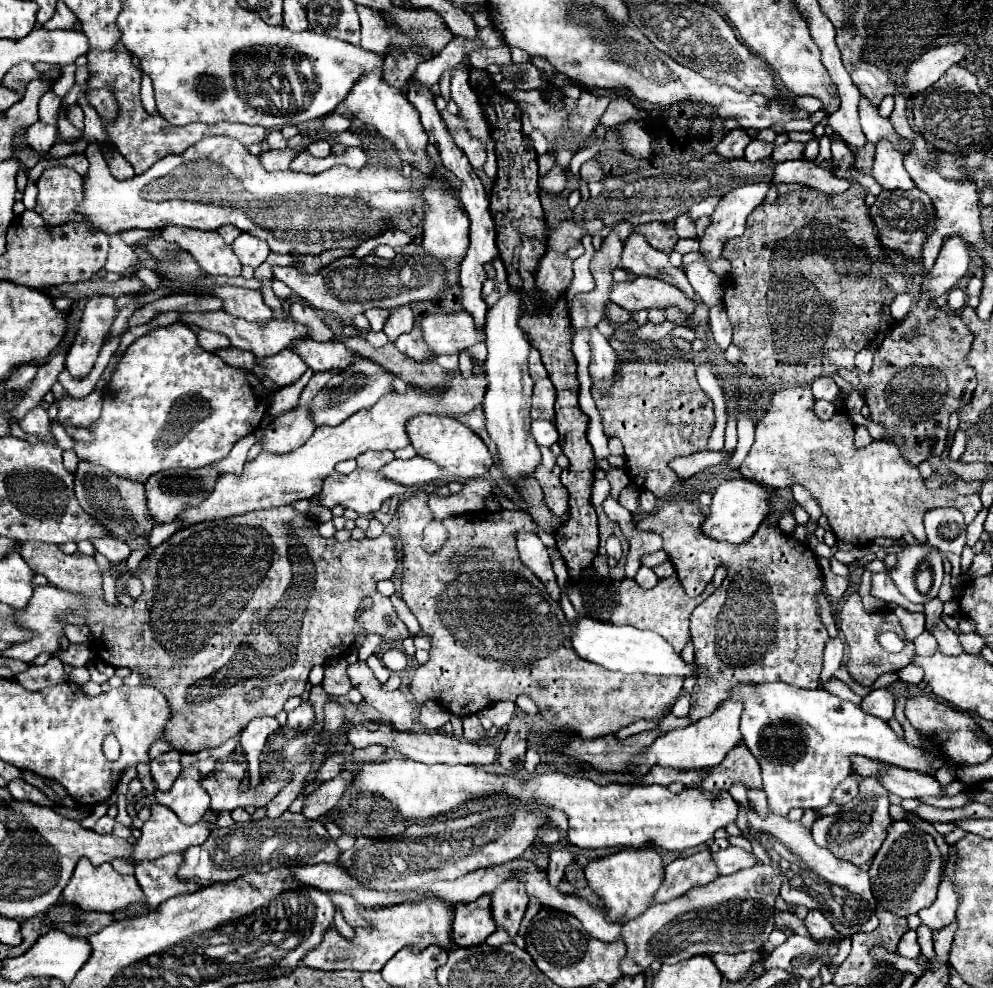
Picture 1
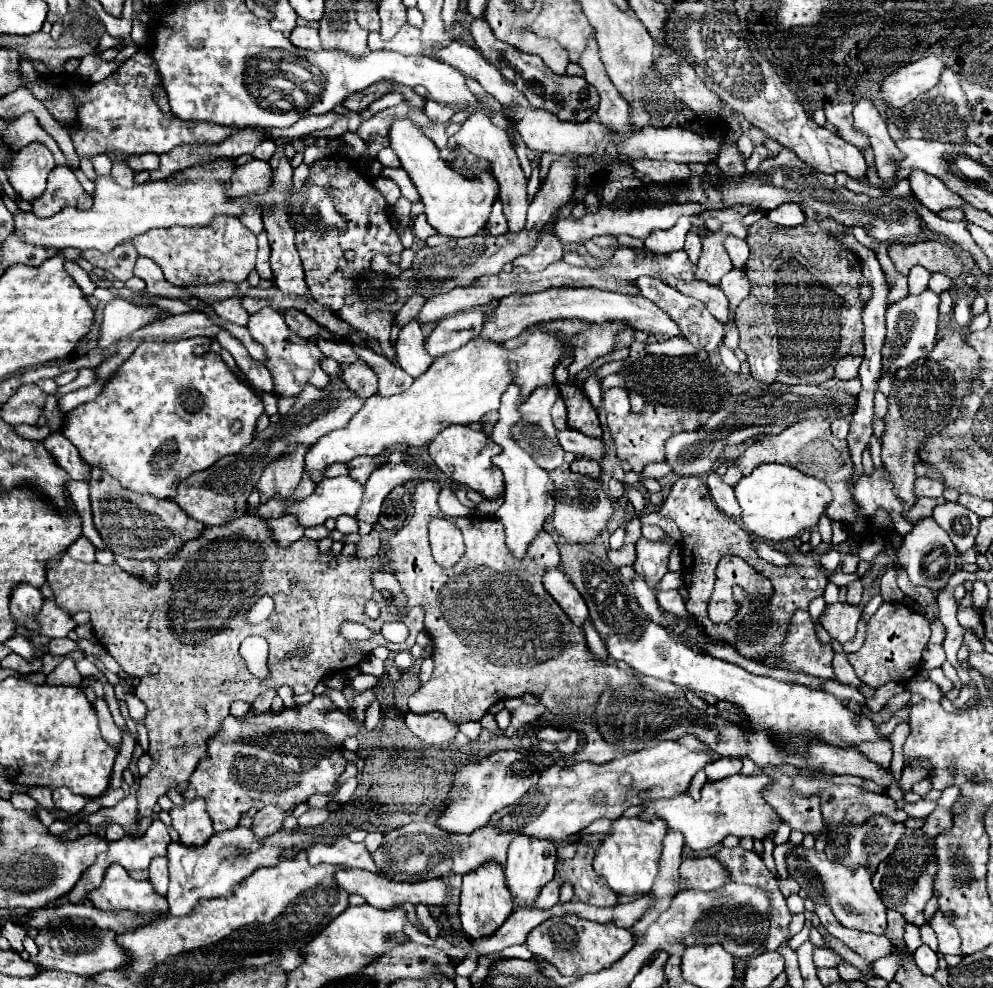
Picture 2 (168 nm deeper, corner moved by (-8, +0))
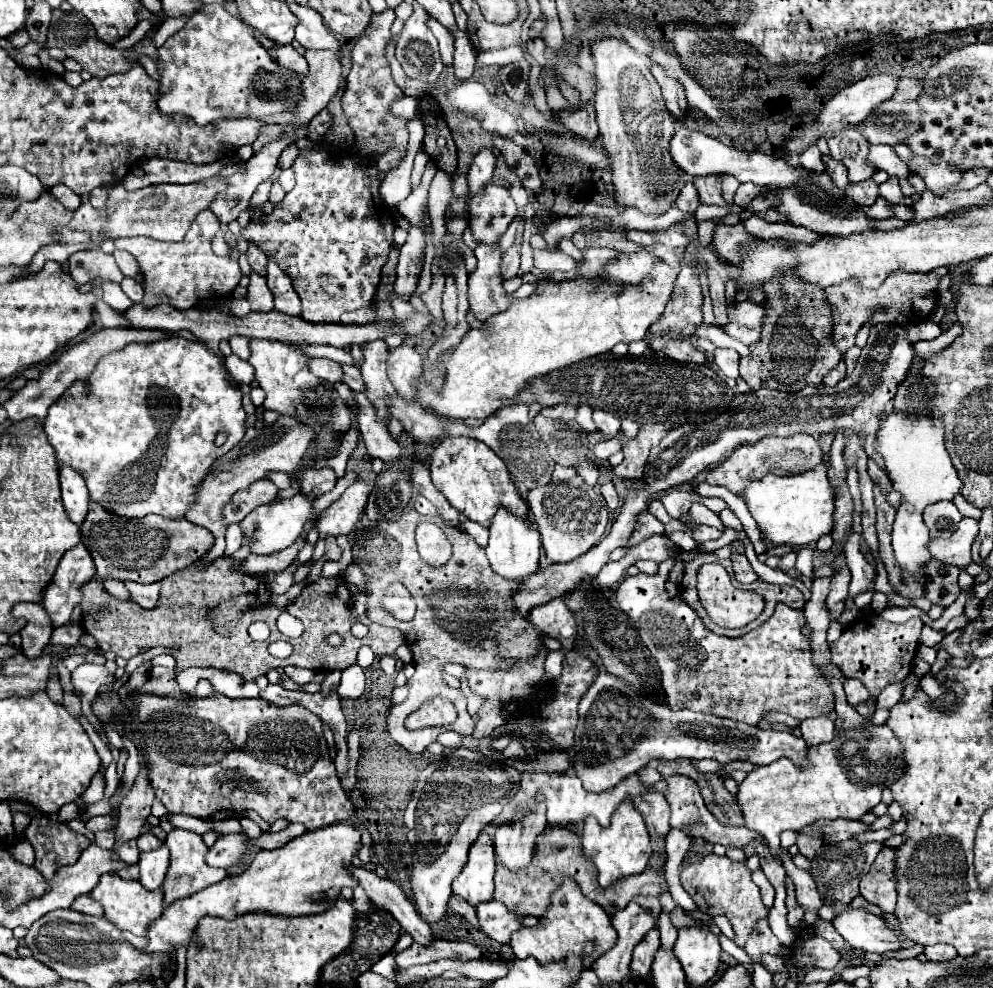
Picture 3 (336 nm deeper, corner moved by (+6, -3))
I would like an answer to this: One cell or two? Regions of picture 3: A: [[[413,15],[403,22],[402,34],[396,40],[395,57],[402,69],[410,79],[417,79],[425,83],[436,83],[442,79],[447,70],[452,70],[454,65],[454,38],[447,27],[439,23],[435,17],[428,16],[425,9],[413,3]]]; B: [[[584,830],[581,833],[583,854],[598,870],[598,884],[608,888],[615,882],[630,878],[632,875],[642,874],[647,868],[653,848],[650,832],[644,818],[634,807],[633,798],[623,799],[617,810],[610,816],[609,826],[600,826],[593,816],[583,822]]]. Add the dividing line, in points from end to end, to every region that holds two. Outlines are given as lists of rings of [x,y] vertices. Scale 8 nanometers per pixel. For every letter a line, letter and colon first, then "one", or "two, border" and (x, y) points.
A: two, border (429, 16), (426, 19), (426, 24), (437, 41), (440, 59), (446, 70)
B: one

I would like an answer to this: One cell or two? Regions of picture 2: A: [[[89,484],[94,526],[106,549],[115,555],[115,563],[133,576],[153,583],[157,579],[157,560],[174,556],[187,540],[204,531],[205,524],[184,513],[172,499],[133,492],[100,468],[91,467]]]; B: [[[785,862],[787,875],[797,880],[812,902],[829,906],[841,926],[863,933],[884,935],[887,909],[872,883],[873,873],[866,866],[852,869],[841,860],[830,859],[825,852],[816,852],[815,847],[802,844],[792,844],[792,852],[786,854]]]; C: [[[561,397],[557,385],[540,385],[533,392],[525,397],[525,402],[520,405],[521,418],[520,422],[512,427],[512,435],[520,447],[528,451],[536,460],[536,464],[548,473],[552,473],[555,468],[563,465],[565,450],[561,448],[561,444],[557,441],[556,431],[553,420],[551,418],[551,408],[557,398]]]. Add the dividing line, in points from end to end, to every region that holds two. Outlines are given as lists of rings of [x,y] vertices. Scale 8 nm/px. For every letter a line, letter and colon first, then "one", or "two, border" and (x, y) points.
A: two, border (115, 555), (121, 554), (135, 559), (147, 558), (156, 562)
B: one
C: one

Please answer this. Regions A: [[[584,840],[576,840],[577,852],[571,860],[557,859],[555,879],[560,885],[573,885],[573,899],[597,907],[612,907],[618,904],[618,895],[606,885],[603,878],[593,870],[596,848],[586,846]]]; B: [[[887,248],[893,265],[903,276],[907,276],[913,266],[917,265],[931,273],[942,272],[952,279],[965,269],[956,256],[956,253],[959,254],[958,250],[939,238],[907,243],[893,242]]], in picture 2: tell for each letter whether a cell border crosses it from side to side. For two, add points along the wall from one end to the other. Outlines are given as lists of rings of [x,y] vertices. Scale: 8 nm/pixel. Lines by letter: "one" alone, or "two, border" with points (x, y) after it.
A: one
B: one

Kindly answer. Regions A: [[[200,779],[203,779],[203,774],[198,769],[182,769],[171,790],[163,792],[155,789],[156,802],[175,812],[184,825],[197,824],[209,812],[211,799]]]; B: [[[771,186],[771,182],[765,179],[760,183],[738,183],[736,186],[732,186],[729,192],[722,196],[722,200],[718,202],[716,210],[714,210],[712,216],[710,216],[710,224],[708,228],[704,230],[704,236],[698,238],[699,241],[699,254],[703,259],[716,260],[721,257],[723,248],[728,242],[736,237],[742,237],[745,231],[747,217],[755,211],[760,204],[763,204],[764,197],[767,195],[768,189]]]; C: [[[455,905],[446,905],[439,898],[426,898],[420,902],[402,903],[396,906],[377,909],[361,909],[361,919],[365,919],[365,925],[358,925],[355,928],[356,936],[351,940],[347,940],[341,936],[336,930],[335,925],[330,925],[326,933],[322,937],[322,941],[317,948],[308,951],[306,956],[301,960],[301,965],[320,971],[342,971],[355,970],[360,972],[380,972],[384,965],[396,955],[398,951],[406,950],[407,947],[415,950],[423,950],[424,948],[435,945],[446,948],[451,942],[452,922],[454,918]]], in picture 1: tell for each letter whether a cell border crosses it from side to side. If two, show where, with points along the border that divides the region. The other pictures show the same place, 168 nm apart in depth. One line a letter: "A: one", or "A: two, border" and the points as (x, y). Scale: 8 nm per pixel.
A: one
B: one
C: one

